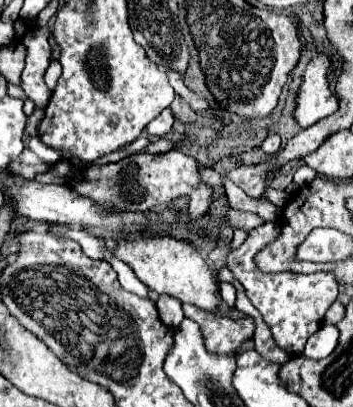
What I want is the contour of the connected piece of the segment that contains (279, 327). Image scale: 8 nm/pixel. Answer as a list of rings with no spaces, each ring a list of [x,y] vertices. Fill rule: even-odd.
[[[265,222],[265,225],[249,231],[245,243],[229,253],[225,267],[243,285],[245,295],[253,307],[263,315],[269,325],[275,343],[291,357],[303,351],[307,339],[321,327],[323,317],[331,303],[337,299],[337,279],[331,271],[317,271],[311,275],[297,273],[263,273],[255,265],[255,255],[279,235],[279,223]]]

